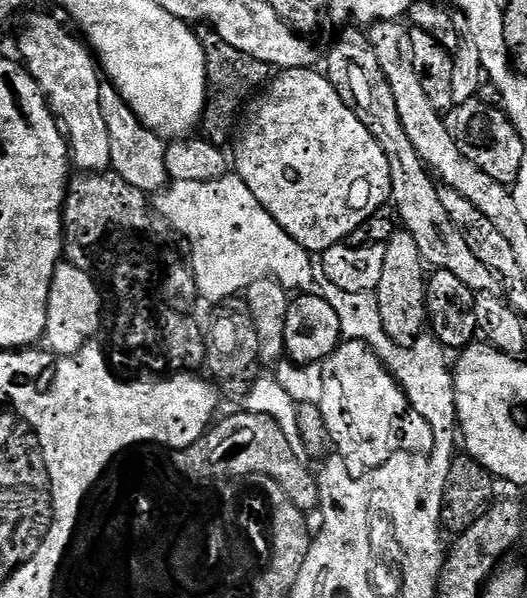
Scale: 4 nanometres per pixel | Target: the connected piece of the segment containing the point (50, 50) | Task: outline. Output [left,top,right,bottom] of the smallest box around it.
[18,16,113,174]

